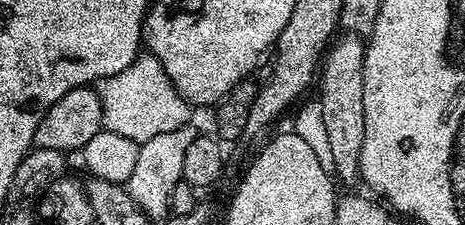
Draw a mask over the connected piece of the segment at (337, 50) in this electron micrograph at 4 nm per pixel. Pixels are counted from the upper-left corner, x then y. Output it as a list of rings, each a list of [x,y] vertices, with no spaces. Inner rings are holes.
[[[353,32],[343,33],[343,38],[329,47],[320,64],[324,125],[328,136],[328,148],[332,148],[332,174],[339,183],[359,177],[360,148],[364,144],[364,56],[366,42]]]

